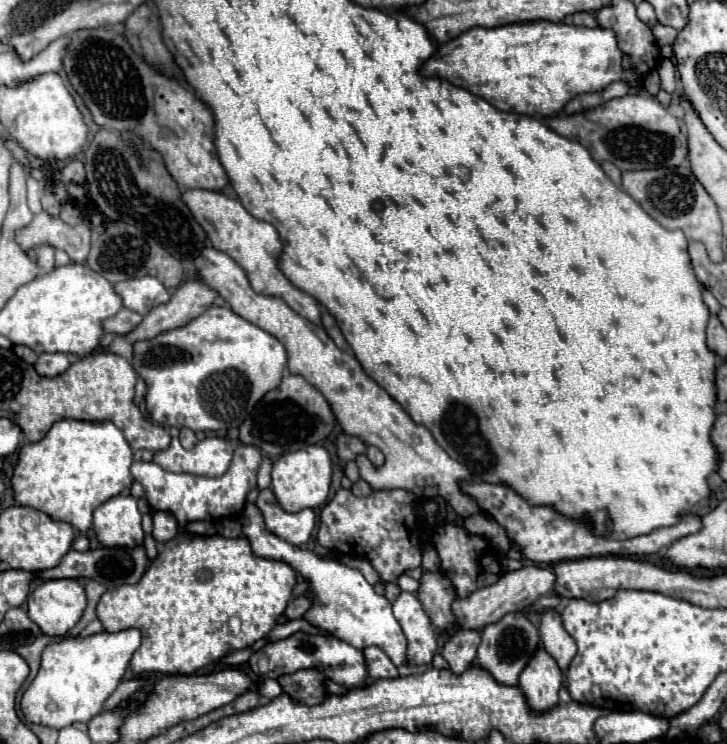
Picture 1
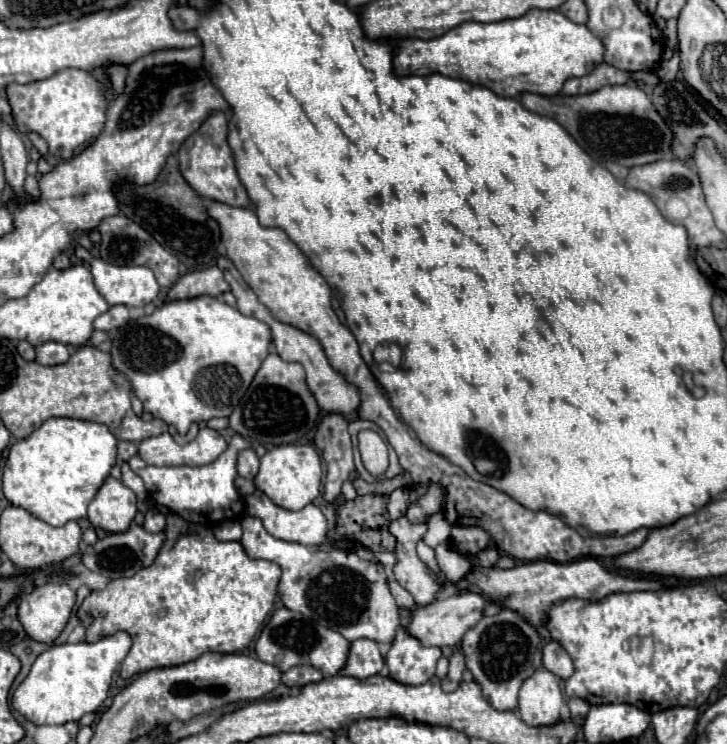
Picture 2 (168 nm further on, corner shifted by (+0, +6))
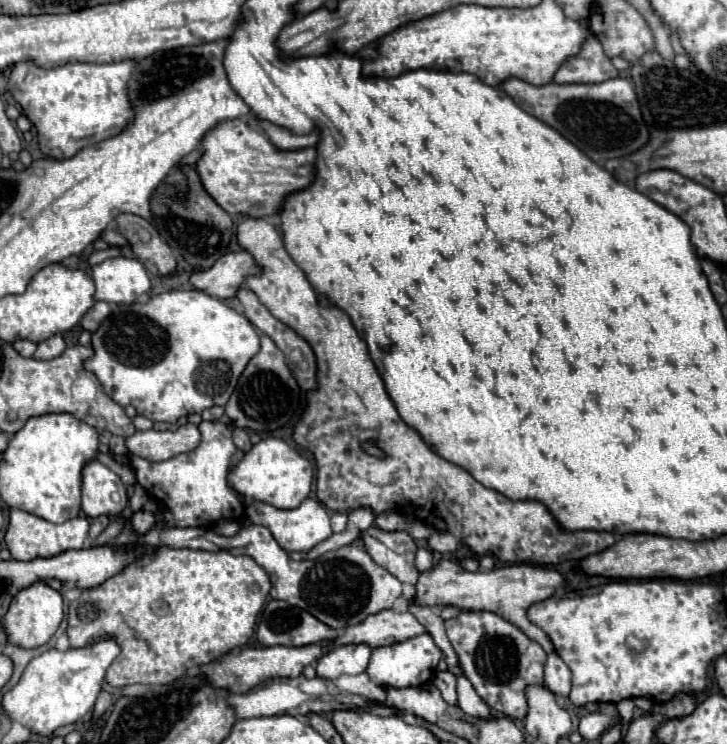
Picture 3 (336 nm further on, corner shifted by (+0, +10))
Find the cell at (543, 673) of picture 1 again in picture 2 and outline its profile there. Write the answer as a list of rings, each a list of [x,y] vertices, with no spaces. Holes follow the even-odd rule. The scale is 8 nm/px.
[[[539,667],[519,689],[519,715],[527,725],[551,725],[561,719],[563,691],[559,677]]]

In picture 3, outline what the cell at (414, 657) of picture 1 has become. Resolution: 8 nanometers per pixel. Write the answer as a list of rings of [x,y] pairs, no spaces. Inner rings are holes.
[[[429,635],[411,637],[409,641],[403,641],[403,643],[373,649],[371,659],[369,659],[369,669],[365,673],[379,687],[385,687],[385,685],[393,685],[397,689],[419,687],[433,677],[433,671],[435,671],[441,657],[443,657],[441,651],[437,649],[437,645],[433,643],[433,639]]]

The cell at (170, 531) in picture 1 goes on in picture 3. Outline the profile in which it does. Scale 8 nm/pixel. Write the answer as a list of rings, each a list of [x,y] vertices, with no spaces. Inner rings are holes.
[[[135,511],[131,515],[131,521],[133,521],[133,529],[137,529],[137,533],[147,533],[153,525],[155,525],[155,515],[149,513],[149,511]]]

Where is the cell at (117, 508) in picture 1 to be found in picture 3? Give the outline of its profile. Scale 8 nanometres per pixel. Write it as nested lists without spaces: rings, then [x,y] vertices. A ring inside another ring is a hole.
[[[89,461],[81,471],[81,509],[87,517],[119,515],[127,505],[127,491],[119,475],[99,461]]]

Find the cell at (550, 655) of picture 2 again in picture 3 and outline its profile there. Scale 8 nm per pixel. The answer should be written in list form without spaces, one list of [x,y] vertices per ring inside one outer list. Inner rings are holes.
[[[551,653],[545,663],[545,687],[557,697],[567,697],[571,691],[571,671],[557,653]]]

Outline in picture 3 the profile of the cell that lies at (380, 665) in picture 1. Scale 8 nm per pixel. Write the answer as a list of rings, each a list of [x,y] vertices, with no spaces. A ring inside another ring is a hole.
[[[343,645],[335,651],[323,655],[317,665],[317,677],[321,679],[337,679],[341,675],[359,675],[369,665],[371,647],[367,645]]]

